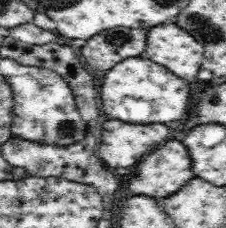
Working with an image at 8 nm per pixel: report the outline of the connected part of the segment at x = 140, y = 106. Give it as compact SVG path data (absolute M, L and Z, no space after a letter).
M126 58L108 70L102 84L104 112L112 112L126 122L170 122L178 120L186 112L188 104L188 82L166 70L157 62L146 58Z

